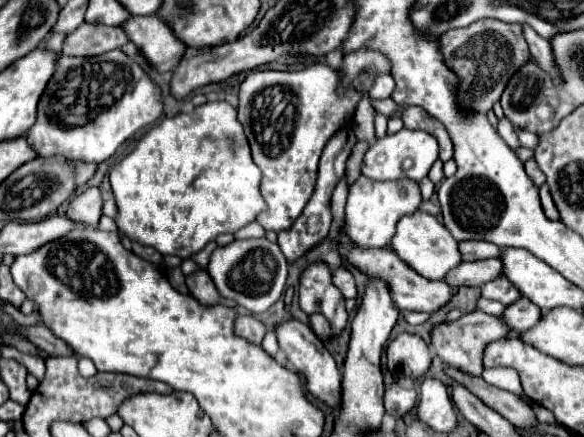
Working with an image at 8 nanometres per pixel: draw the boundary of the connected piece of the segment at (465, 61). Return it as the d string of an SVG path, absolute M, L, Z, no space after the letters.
M479 19L469 27L451 29L439 37L439 47L445 65L457 75L457 107L463 113L475 115L489 115L493 105L501 99L507 81L531 59L523 27L497 19Z

